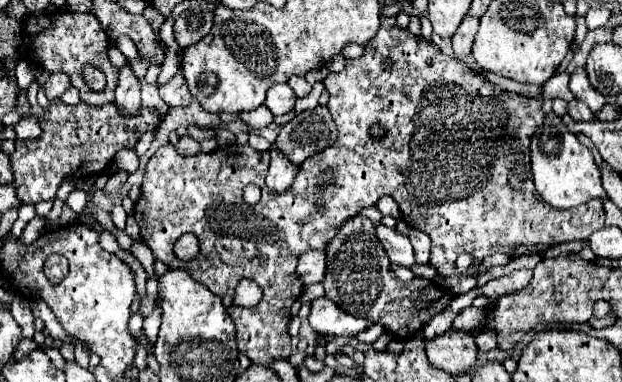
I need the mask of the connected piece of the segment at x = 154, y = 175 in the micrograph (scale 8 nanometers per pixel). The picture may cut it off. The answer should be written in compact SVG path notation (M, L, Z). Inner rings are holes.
M381 16L381 28L377 36L365 44L365 54L359 60L347 60L345 70L329 74L323 84L329 92L327 108L339 128L339 138L333 146L317 152L299 166L295 182L287 192L269 192L265 186L265 160L261 160L261 152L249 148L249 144L233 144L195 156L181 156L167 144L149 160L141 196L135 204L133 216L153 256L169 268L189 272L193 280L205 284L215 296L221 296L235 324L237 348L247 354L251 362L271 366L275 360L289 360L291 338L287 330L291 314L287 308L291 308L303 292L303 284L297 276L297 258L307 250L325 248L329 238L339 232L343 220L357 216L367 206L375 206L385 194L399 204L409 226L431 238L431 264L445 276L457 274L455 260L459 254L473 256L473 266L465 272L473 276L479 262L491 252L503 252L511 258L537 254L559 242L587 240L595 230L605 226L601 200L589 200L571 210L557 210L549 208L549 204L537 196L531 178L529 140L535 128L545 120L539 98L525 98L497 88L473 74L463 62L445 56L435 44L413 36L409 30L397 28L393 16ZM385 60L391 62L391 68L383 66ZM373 124L381 124L387 130L383 140L373 140L369 136ZM247 184L257 184L261 188L261 200L255 206L243 202L243 188ZM185 232L195 234L199 240L199 254L193 260L177 260L173 252L175 242ZM241 278L261 282L263 288L261 302L251 310L233 304L233 292Z

